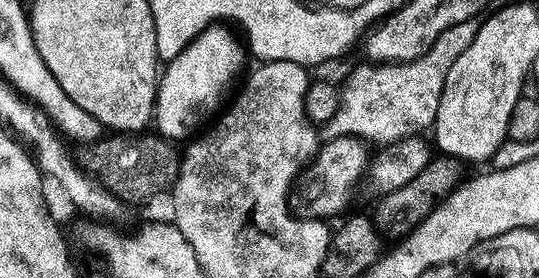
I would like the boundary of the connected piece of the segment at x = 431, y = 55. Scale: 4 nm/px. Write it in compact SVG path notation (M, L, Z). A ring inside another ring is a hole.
M477 21L459 23L457 27L451 27L429 50L410 65L385 65L382 69L376 69L373 65L361 65L349 78L341 89L341 111L344 117L377 117L377 137L381 143L394 143L407 140L409 137L424 134L424 129L432 130L437 124L439 115L439 103L443 99L443 87L447 87L447 75L451 75L451 67L459 63L459 55L475 43L475 35L479 28Z

